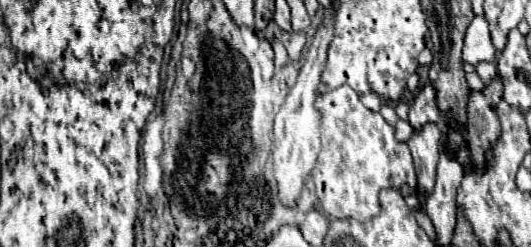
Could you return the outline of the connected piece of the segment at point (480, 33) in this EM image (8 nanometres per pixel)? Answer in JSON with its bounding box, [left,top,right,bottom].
[463,17,497,65]

